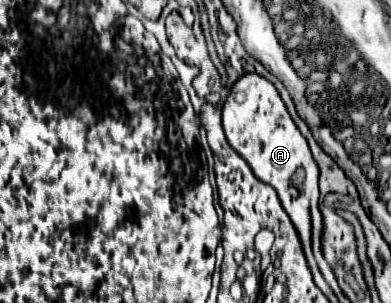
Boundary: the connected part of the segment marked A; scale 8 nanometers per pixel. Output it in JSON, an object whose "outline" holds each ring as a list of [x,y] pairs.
{"outline":[[[247,72],[241,76],[227,100],[221,106],[223,130],[227,142],[233,150],[247,160],[255,176],[269,186],[273,186],[279,194],[283,208],[287,210],[291,222],[295,224],[301,242],[305,248],[311,246],[311,214],[307,212],[307,184],[305,184],[305,166],[311,162],[307,140],[301,136],[299,128],[291,120],[277,88],[263,76],[255,72]]]}

